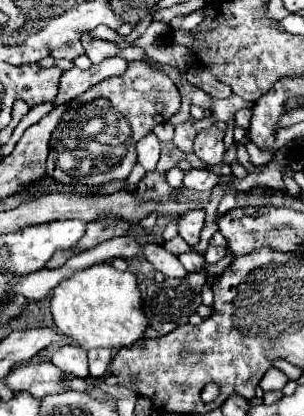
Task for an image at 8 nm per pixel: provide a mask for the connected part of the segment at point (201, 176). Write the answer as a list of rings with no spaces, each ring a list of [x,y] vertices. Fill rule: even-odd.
[[[191,168],[189,172],[185,172],[183,184],[185,188],[193,190],[213,190],[213,186],[217,184],[217,174],[207,168]]]

